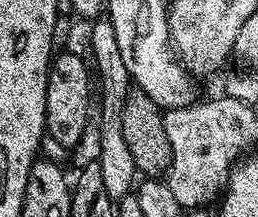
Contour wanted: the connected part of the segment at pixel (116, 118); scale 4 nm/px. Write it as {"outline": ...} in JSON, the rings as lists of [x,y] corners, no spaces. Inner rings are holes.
{"outline":[[[99,16],[94,19],[91,27],[91,45],[89,54],[92,60],[98,80],[98,156],[96,161],[102,171],[102,181],[105,182],[106,193],[113,201],[118,201],[124,195],[129,194],[136,183],[137,169],[134,165],[134,157],[127,148],[122,136],[122,108],[126,101],[126,93],[132,86],[129,70],[123,64],[122,53],[119,52],[118,41],[115,40],[114,27],[107,16]],[[101,85],[101,87],[100,87]],[[135,177],[135,179],[134,179]]]}

